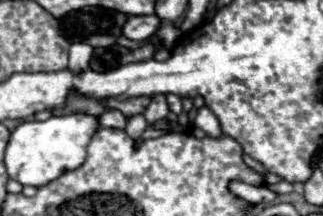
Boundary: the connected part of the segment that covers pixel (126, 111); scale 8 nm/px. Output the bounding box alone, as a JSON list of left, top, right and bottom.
[104,96,150,118]

